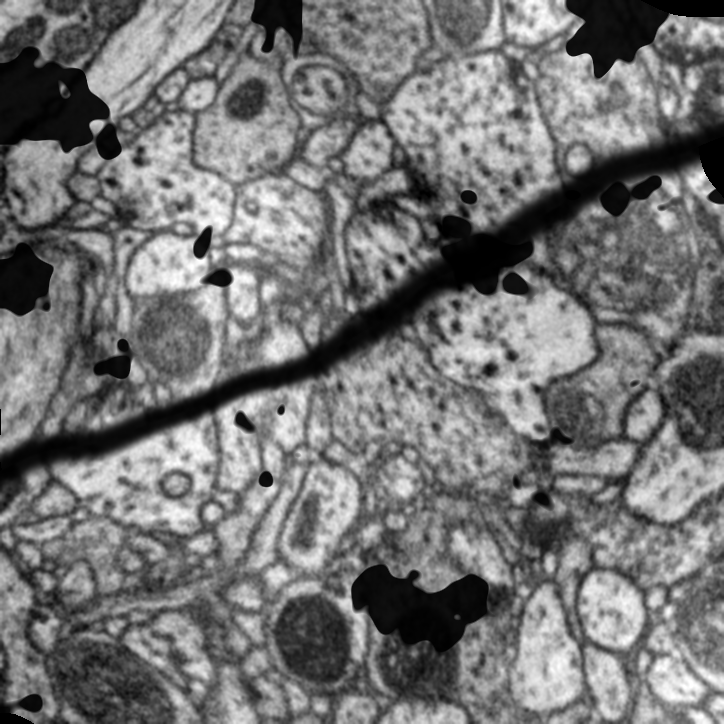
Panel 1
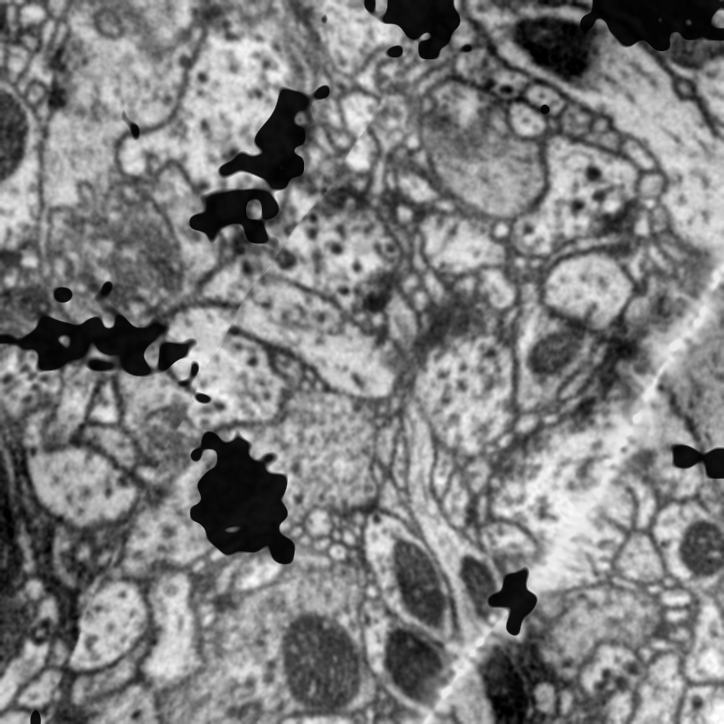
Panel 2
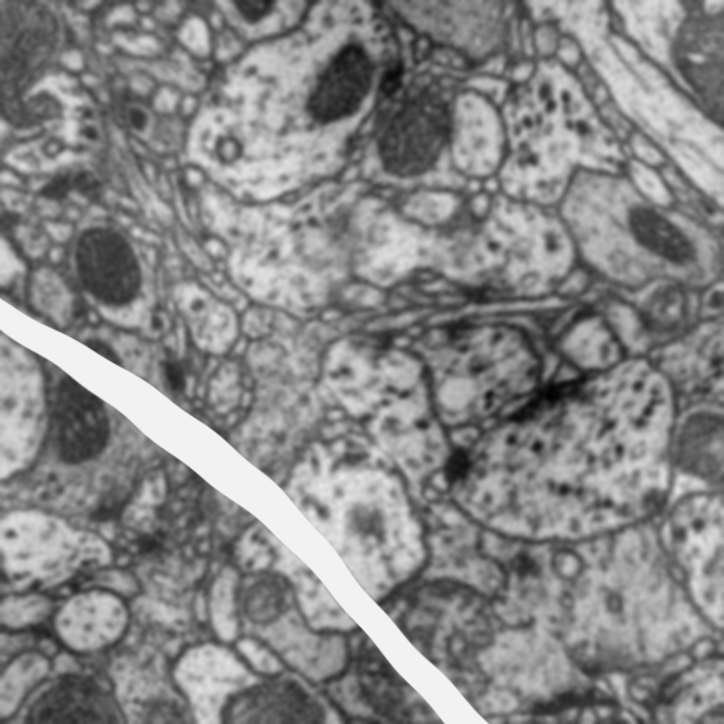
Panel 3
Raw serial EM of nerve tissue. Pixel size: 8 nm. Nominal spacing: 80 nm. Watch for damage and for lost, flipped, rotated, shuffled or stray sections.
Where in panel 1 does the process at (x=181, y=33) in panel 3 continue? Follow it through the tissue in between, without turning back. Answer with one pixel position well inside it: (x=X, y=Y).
(x=43, y=530)

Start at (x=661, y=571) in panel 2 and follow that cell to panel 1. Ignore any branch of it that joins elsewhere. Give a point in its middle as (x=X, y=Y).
(x=58, y=501)

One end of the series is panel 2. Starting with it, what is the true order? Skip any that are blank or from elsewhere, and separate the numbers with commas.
2, 1, 3

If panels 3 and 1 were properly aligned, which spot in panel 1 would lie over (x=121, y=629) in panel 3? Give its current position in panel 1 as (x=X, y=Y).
(x=623, y=577)

